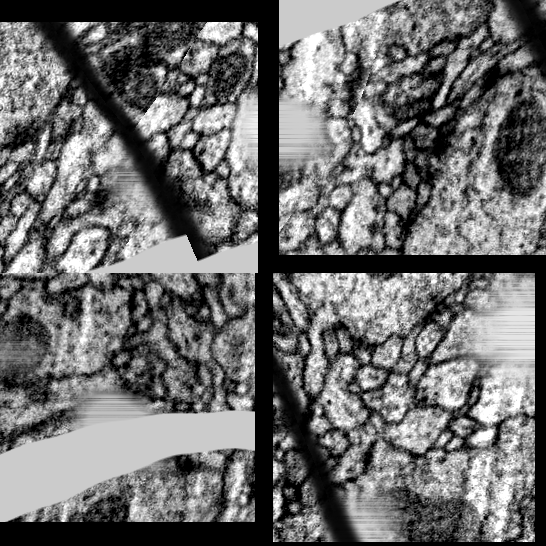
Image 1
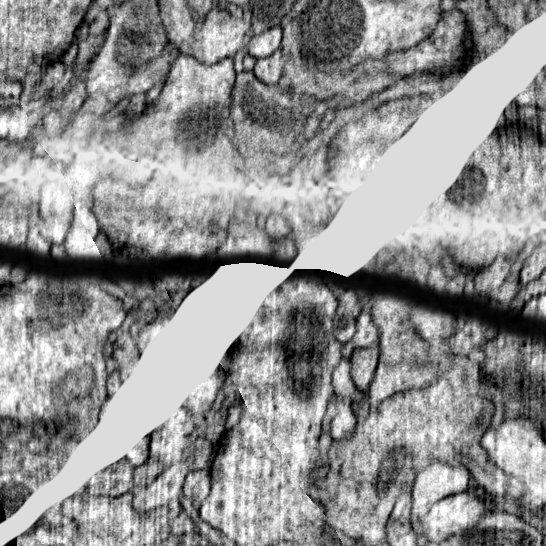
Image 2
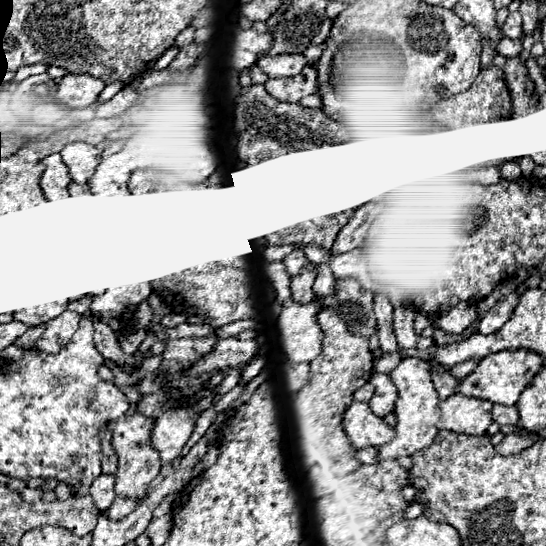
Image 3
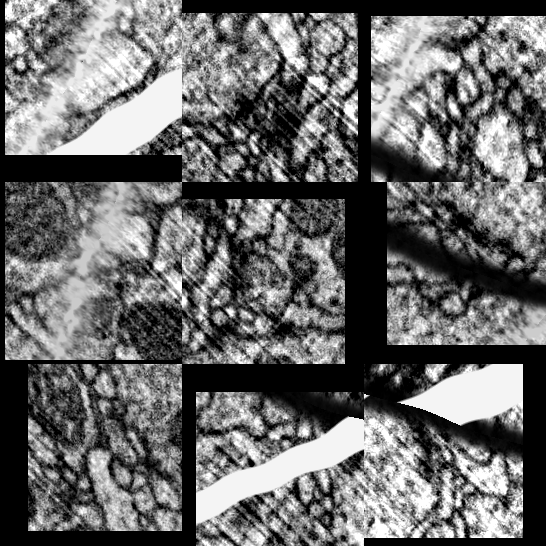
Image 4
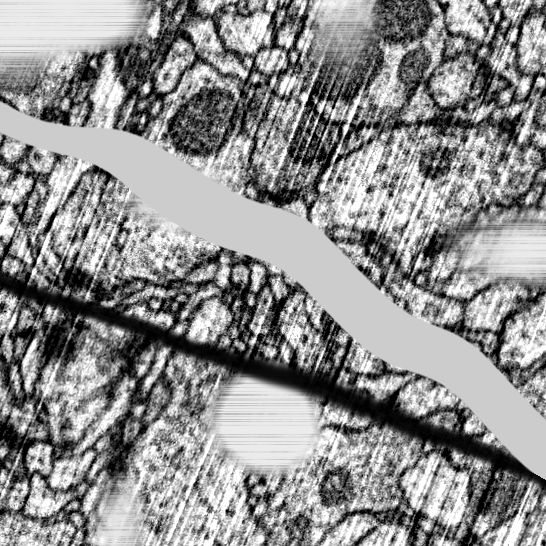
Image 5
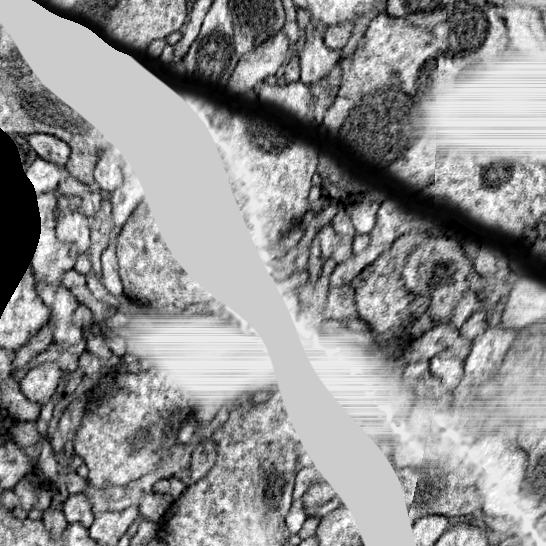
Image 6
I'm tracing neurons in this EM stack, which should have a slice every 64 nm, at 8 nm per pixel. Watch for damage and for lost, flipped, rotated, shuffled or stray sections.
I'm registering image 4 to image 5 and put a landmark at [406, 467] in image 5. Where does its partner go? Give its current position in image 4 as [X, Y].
[144, 44]

